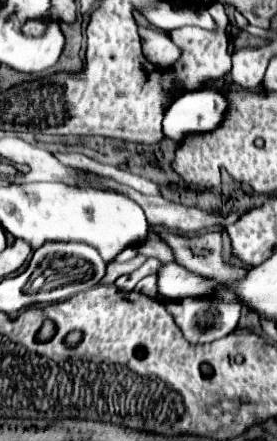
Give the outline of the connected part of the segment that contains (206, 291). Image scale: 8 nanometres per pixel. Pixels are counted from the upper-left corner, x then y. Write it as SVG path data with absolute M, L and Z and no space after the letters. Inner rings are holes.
M163 263L157 269L157 289L163 299L179 301L185 297L213 297L213 279L185 269L179 263Z

